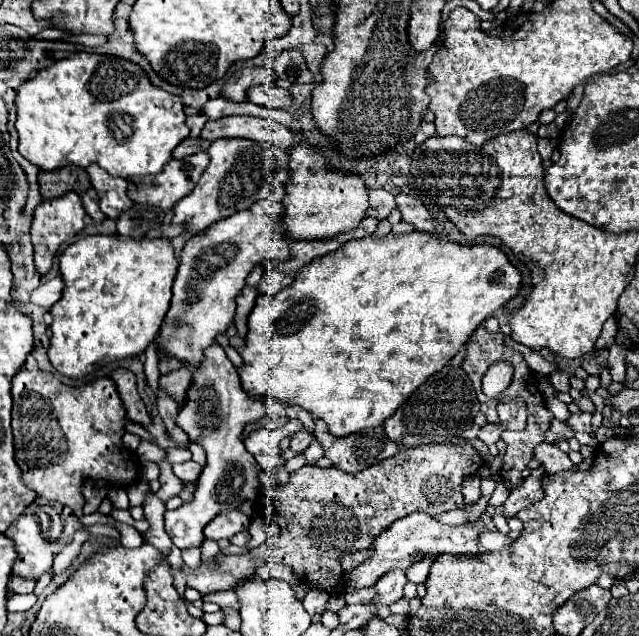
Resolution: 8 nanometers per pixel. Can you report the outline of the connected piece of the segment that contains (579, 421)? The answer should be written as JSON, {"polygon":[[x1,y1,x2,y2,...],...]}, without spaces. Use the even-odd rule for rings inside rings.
{"polygon":[[580,412,580,414,572,414,570,420,568,420,568,426,578,432,578,430,584,430,586,434,592,434,592,424,590,424,590,418,592,414,588,412]]}

